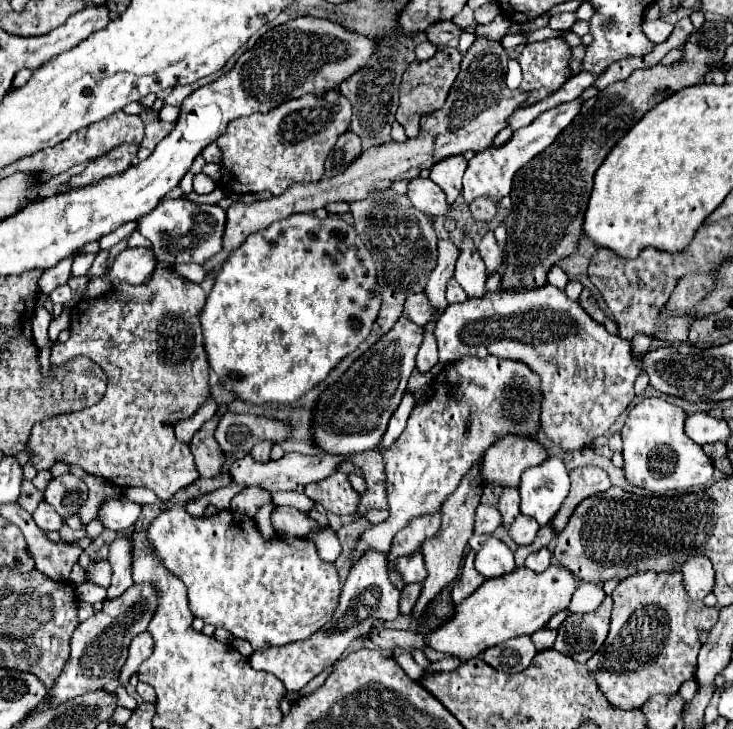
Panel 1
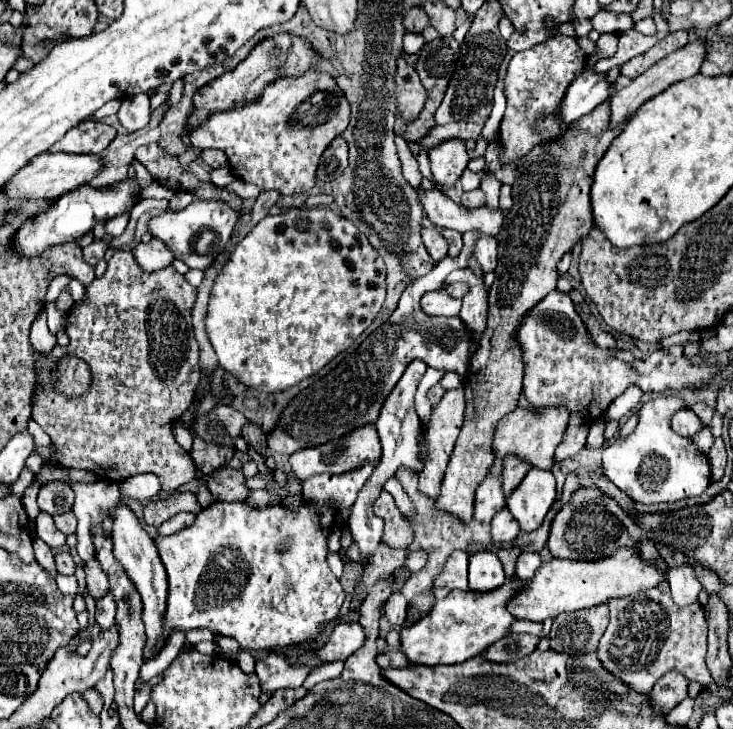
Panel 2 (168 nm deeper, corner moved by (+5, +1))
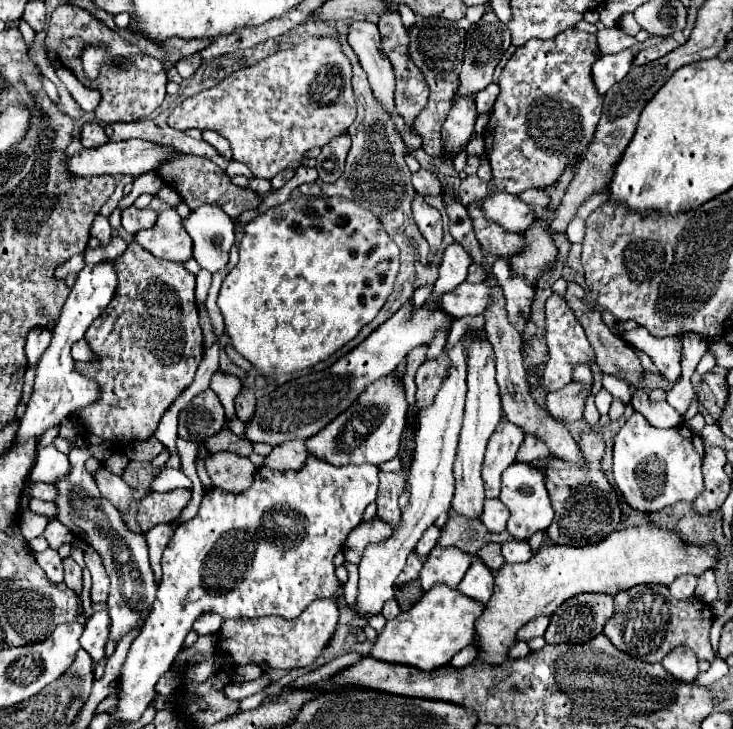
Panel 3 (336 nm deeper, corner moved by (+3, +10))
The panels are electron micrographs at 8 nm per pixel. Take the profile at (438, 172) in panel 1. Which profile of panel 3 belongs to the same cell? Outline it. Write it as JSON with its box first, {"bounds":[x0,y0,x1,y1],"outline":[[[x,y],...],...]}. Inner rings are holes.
{"bounds":[442,96,478,152],"outline":[[[456,96],[448,112],[448,118],[442,126],[442,140],[446,144],[446,152],[454,152],[468,142],[470,134],[474,132],[476,116],[478,114],[476,114],[474,96],[472,100],[464,100],[464,96]]]}

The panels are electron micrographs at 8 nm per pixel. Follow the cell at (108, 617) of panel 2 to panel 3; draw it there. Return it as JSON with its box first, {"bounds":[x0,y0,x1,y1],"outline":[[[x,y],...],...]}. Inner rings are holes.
{"bounds":[80,612,108,662],"outline":[[[94,612],[92,618],[88,618],[86,628],[80,636],[82,648],[92,656],[94,662],[100,662],[104,658],[104,644],[108,640],[108,612]]]}

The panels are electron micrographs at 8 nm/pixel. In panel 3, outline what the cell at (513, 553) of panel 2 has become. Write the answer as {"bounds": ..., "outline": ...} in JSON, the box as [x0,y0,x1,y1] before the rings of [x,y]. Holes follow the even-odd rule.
{"bounds":[476,544,504,572],"outline":[[[486,544],[484,548],[478,550],[476,556],[478,556],[492,572],[500,570],[502,564],[504,564],[504,558],[502,558],[502,554],[500,554],[500,544]]]}

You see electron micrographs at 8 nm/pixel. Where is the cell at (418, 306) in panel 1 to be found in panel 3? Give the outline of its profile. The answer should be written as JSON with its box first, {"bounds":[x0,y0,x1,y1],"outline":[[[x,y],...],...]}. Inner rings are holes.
{"bounds":[442,282,492,318],"outline":[[[462,282],[454,292],[442,296],[444,312],[452,314],[454,318],[462,318],[466,314],[480,316],[488,308],[492,298],[492,288],[486,282],[470,284]]]}

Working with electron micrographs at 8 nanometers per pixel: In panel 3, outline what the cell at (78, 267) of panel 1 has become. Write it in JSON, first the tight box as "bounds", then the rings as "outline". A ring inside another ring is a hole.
{"bounds":[16,262,118,442],"outline":[[[98,262],[98,264],[86,264],[76,278],[76,284],[62,308],[62,316],[52,332],[52,340],[50,346],[46,348],[46,352],[42,354],[38,368],[36,368],[36,380],[34,380],[34,390],[32,390],[32,398],[26,406],[26,414],[20,420],[20,428],[16,434],[16,442],[24,442],[28,438],[40,438],[42,432],[50,426],[60,424],[64,418],[68,418],[74,410],[84,408],[88,404],[94,404],[96,400],[100,400],[100,386],[96,384],[94,378],[86,378],[82,374],[76,372],[74,368],[74,360],[70,356],[70,346],[84,338],[86,328],[92,324],[92,320],[96,320],[102,310],[106,308],[106,304],[112,300],[112,294],[116,290],[118,284],[118,276],[116,276],[116,268],[112,262]]]}

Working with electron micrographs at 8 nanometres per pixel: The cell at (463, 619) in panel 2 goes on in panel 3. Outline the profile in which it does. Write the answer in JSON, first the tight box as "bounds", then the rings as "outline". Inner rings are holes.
{"bounds":[370,584,484,672],"outline":[[[434,584],[410,610],[400,612],[394,620],[386,622],[370,650],[370,656],[374,660],[432,672],[446,666],[454,654],[474,642],[474,622],[480,612],[484,612],[484,606],[478,602],[466,598],[456,590],[450,590],[444,584]]]}

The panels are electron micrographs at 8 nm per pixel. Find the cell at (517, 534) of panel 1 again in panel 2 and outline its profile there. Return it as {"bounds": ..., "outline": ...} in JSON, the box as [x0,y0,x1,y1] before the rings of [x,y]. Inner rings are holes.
{"bounds":[492,507,522,543],"outline":[[[504,507],[492,521],[492,537],[494,537],[494,541],[510,543],[520,533],[522,533],[522,529],[518,529],[518,521],[514,521],[514,517],[510,517],[510,511]]]}

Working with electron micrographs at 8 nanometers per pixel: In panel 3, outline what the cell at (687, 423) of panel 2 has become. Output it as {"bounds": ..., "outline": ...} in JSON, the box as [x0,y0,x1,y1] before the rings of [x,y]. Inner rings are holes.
{"bounds":[632,390,682,428],"outline":[[[636,390],[632,398],[632,408],[648,418],[648,424],[656,428],[672,428],[682,422],[682,416],[668,402],[650,402],[644,390]]]}

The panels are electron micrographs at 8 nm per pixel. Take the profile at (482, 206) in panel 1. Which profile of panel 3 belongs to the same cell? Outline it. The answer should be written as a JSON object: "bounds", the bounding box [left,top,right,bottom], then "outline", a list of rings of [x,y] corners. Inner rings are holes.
{"bounds":[458,176,488,206],"outline":[[[466,176],[460,184],[460,190],[458,190],[458,196],[460,196],[460,202],[464,206],[468,206],[470,202],[474,200],[482,200],[488,196],[488,186],[484,180],[480,180],[478,176]]]}

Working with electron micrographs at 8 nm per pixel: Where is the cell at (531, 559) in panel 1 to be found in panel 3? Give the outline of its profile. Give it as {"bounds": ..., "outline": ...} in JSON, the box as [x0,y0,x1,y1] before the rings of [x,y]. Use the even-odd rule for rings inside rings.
{"bounds":[502,540,532,564],"outline":[[[510,540],[502,544],[502,556],[506,562],[514,564],[514,562],[526,562],[532,558],[530,546],[528,542],[518,542],[518,540]]]}

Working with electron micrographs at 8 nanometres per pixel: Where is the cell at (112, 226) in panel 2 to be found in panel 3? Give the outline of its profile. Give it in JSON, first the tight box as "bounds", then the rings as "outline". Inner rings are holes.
{"bounds":[122,206,158,234],"outline":[[[128,206],[122,210],[122,228],[128,234],[136,234],[138,230],[146,230],[152,228],[152,224],[156,224],[158,214],[146,206],[146,208],[136,208],[136,206]]]}

